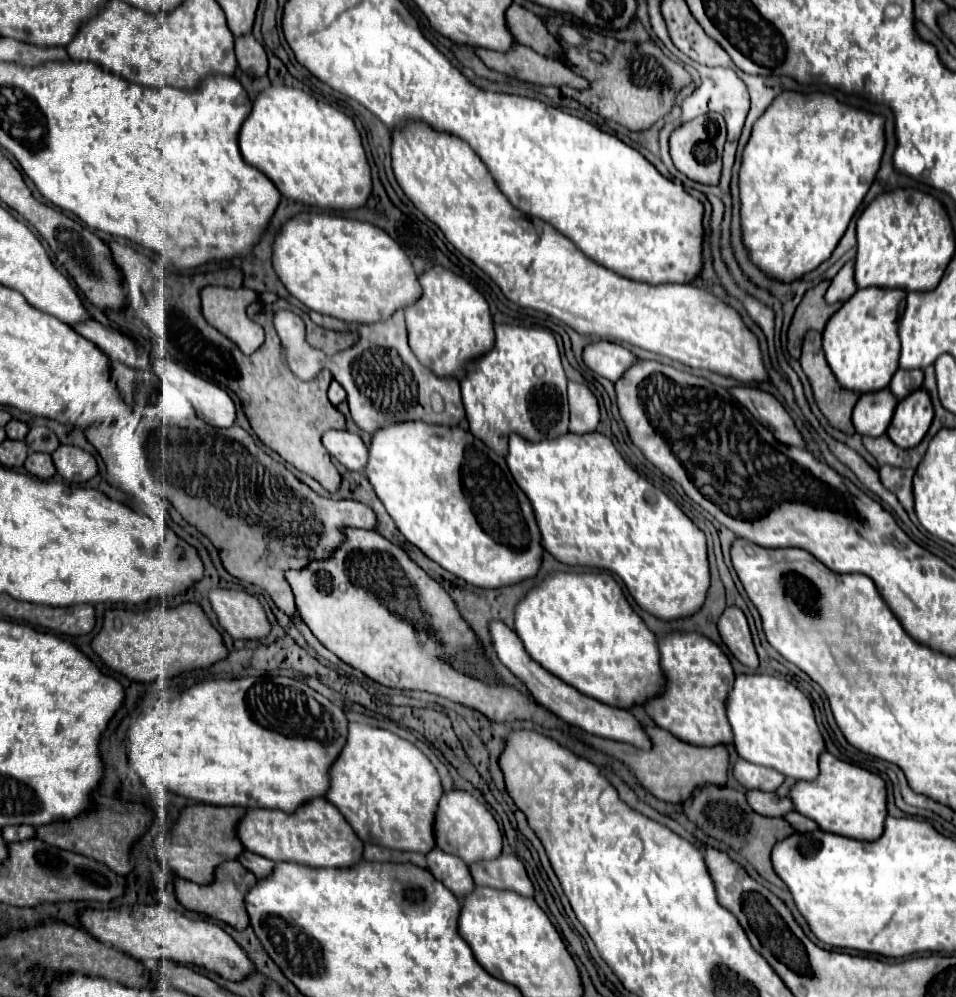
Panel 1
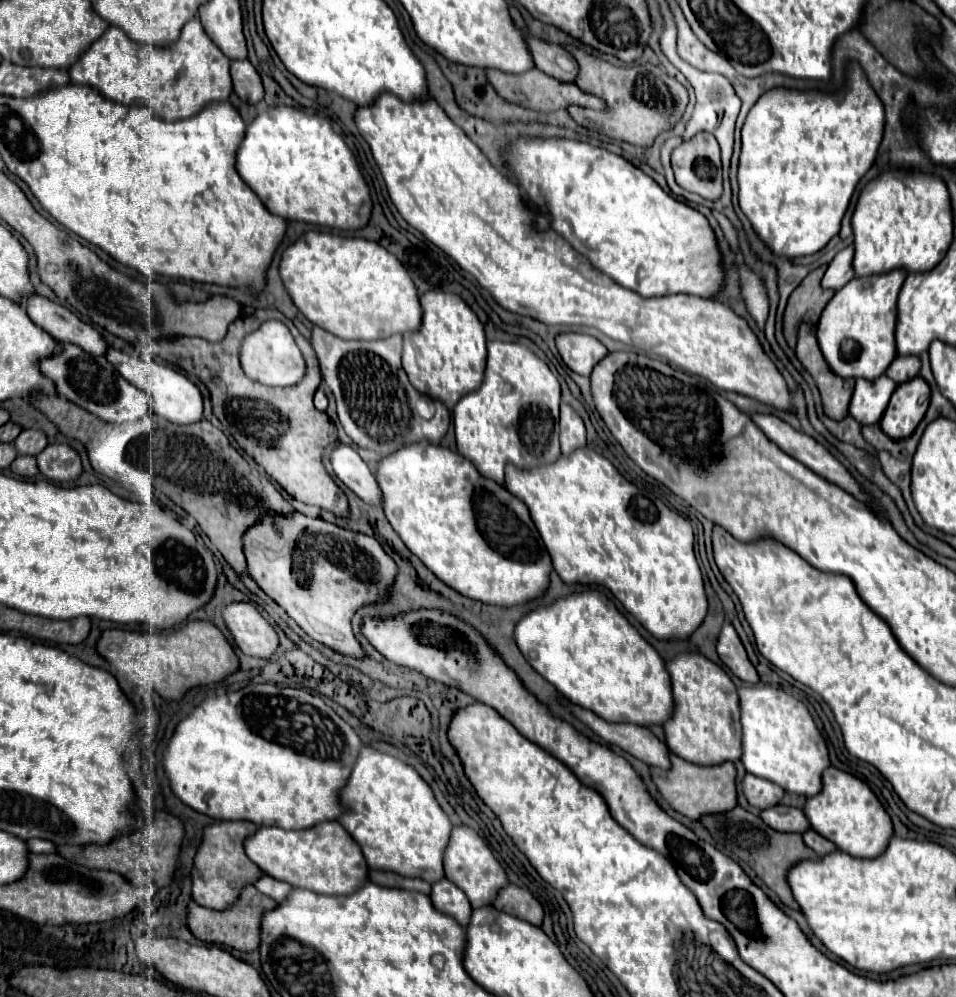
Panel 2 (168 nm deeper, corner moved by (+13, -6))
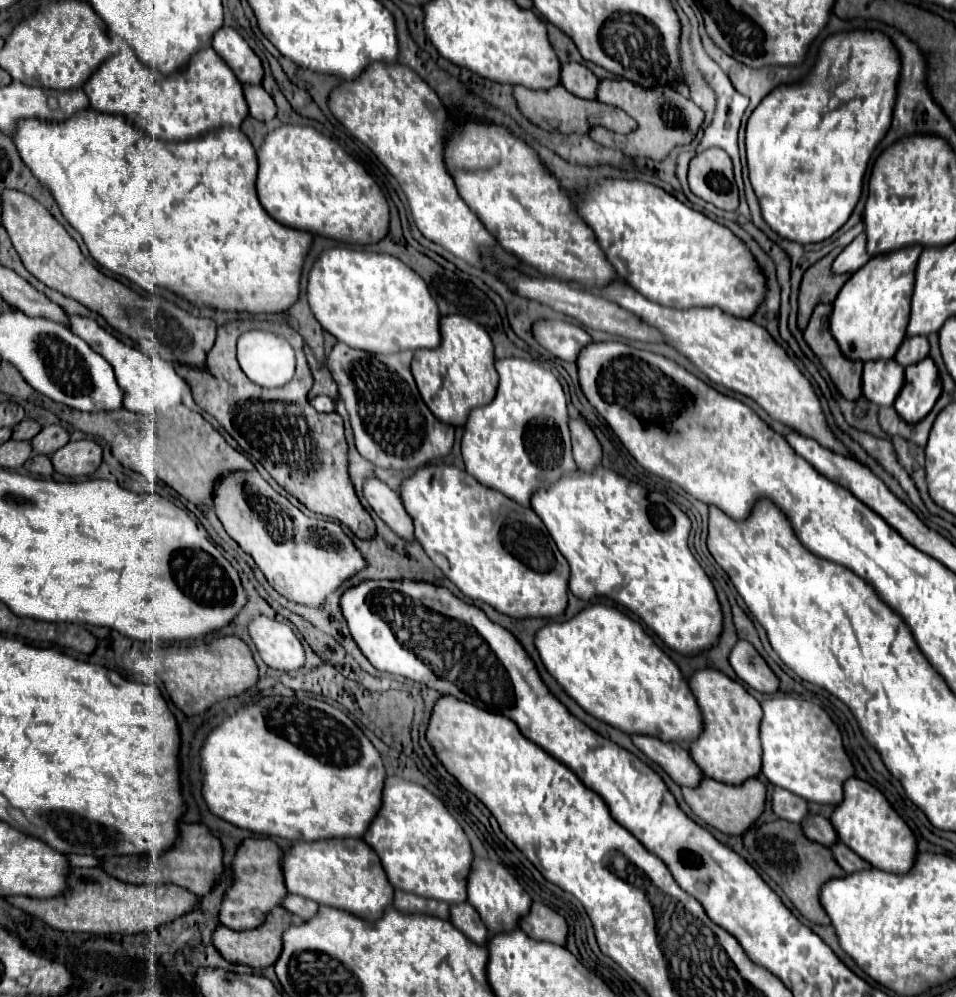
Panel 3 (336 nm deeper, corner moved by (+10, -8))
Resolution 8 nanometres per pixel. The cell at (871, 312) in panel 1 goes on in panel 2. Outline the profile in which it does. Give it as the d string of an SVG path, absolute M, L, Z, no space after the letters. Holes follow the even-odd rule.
M905 272L867 276L867 280L853 278L825 306L817 322L817 342L831 372L837 372L839 378L877 380L897 356L893 334L897 318L897 294L903 280Z

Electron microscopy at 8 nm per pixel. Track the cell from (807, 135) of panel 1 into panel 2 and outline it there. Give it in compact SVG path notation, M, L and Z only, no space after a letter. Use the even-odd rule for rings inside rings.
M856 62L849 64L846 83L836 92L793 92L785 88L773 88L755 102L741 130L743 146L737 174L739 206L749 218L755 234L773 254L785 256L789 260L811 256L823 250L825 244L839 234L841 220L855 186L875 160L883 136L883 122L883 104Z

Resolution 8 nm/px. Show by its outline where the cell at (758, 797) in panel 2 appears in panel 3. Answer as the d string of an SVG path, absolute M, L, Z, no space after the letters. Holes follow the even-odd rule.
M774 788L772 806L774 812L788 822L802 822L808 816L808 802L784 788Z

